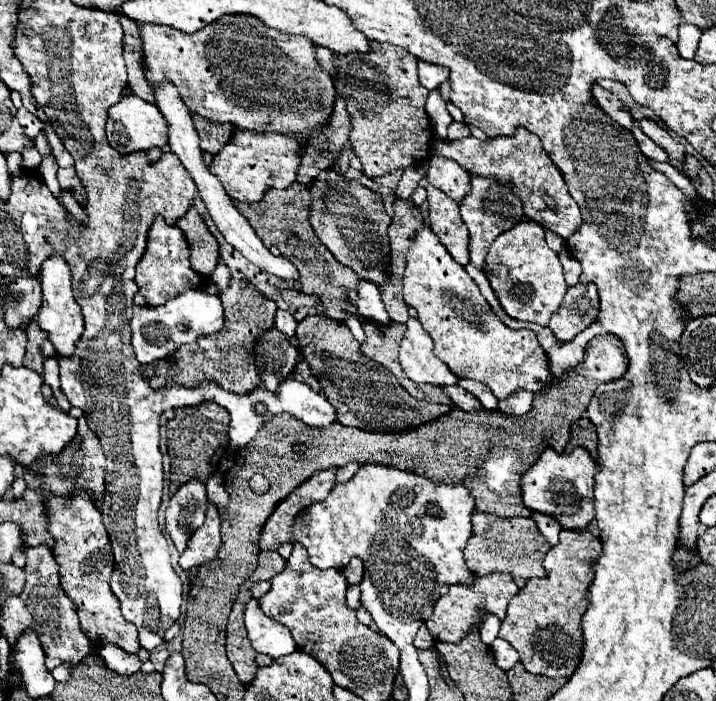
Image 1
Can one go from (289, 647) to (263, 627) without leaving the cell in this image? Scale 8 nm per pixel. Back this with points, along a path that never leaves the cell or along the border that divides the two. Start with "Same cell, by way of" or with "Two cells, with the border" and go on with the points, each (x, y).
Same cell, by way of (275, 638)

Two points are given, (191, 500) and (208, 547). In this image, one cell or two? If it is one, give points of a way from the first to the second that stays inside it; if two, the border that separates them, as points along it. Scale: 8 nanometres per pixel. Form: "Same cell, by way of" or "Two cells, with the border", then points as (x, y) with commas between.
Two cells, with the border (180, 554), (186, 552), (190, 539), (193, 537), (194, 531), (196, 531), (196, 529), (199, 529), (203, 524), (206, 523), (207, 504), (209, 502)

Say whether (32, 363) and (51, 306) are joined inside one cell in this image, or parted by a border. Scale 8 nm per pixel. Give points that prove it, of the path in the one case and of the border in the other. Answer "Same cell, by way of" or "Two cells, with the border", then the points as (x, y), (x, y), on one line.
Two cells, with the border (35, 320), (38, 322), (39, 328), (47, 334), (47, 340), (50, 340), (50, 343), (54, 345), (55, 356)

